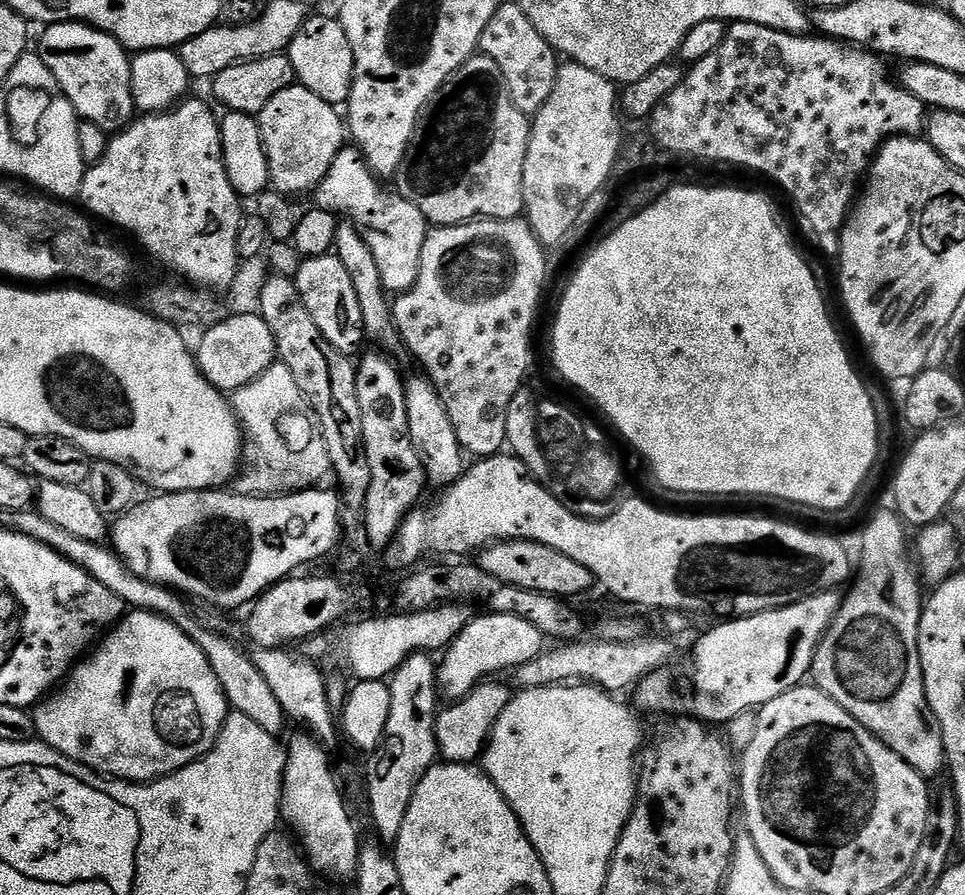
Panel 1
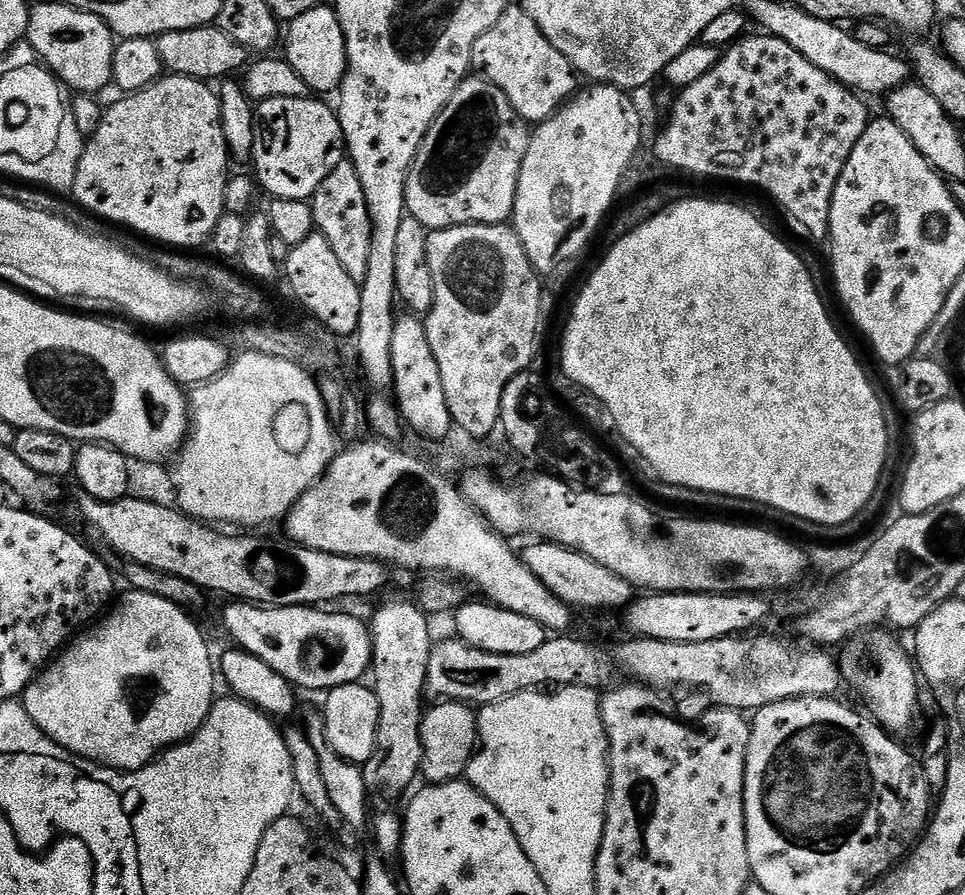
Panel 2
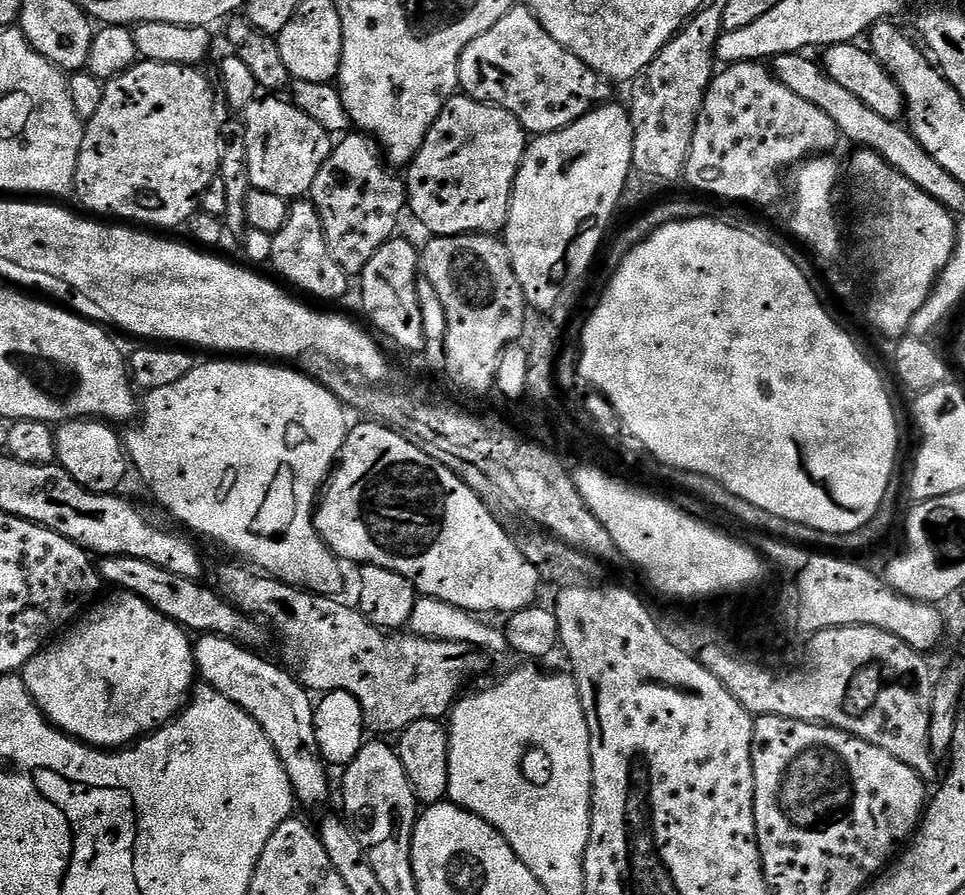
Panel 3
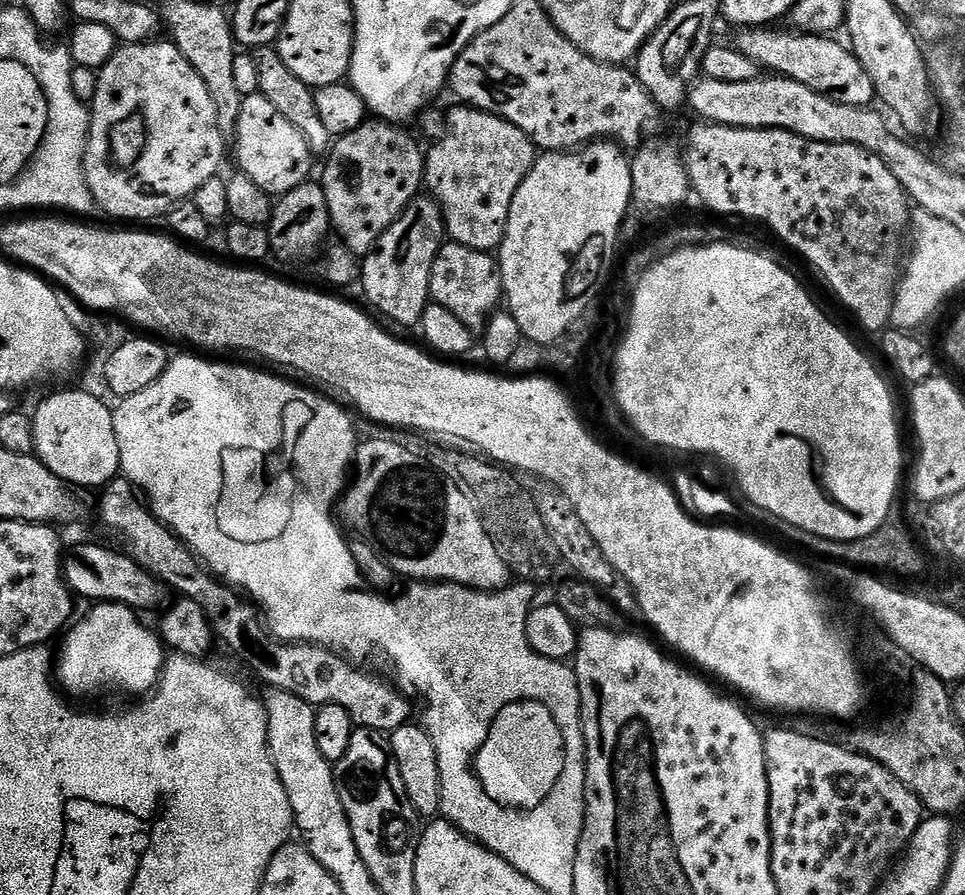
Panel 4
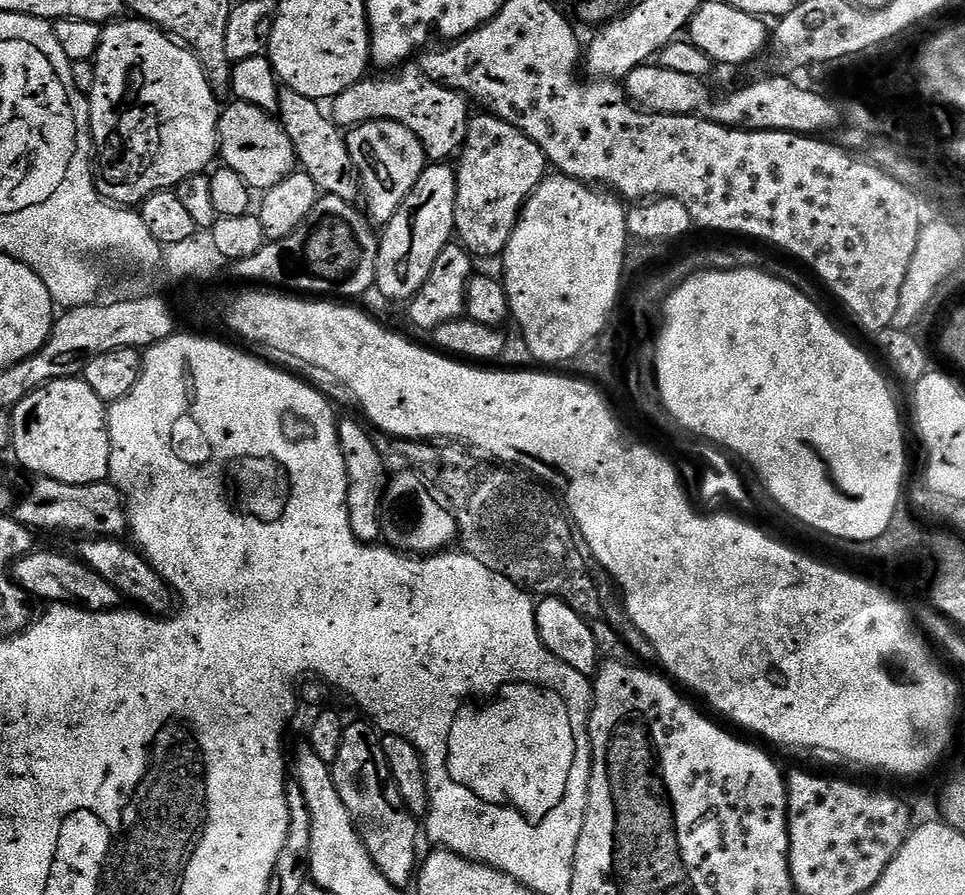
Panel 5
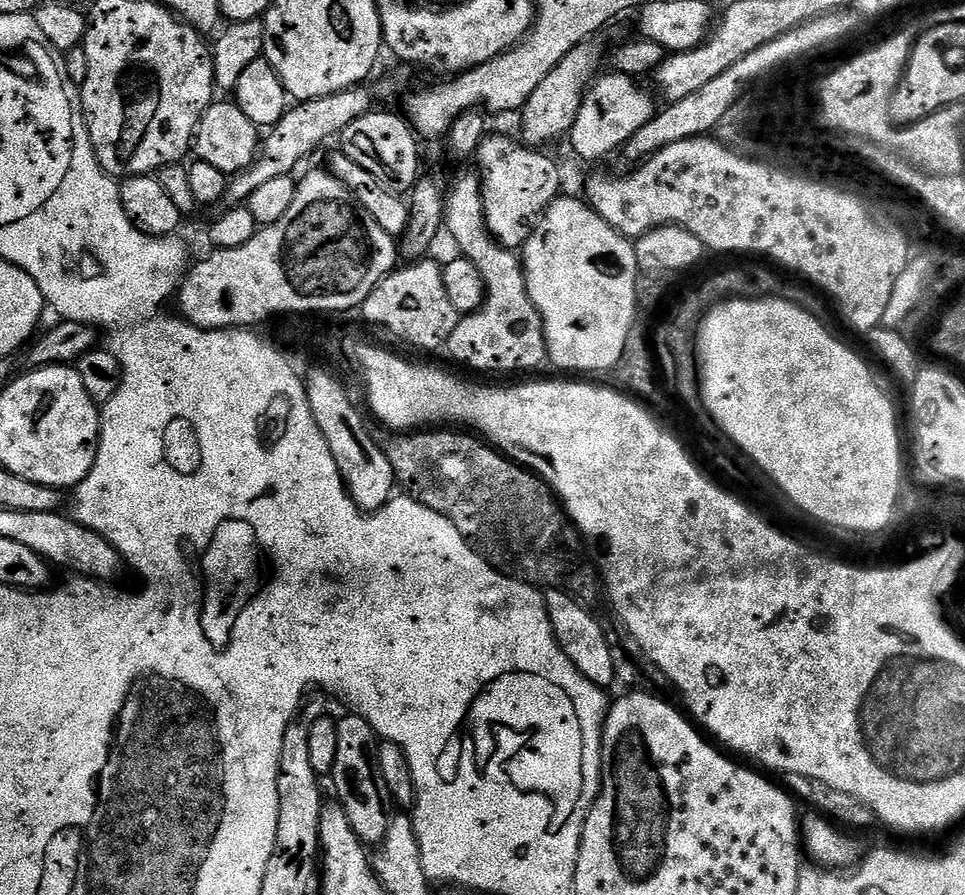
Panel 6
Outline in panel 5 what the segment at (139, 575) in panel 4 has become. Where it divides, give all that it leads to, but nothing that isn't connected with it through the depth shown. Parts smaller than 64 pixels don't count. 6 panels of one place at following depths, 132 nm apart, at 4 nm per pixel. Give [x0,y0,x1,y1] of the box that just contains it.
[10,550,122,612]

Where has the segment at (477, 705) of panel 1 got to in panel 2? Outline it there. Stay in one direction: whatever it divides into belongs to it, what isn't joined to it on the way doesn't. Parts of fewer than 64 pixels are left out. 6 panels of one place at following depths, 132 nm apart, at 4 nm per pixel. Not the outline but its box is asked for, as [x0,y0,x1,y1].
[420,700,478,784]

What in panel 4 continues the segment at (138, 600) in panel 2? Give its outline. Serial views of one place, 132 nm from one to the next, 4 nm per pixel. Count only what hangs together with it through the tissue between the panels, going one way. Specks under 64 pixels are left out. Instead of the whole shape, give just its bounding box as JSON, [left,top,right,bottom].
[54,602,166,696]

